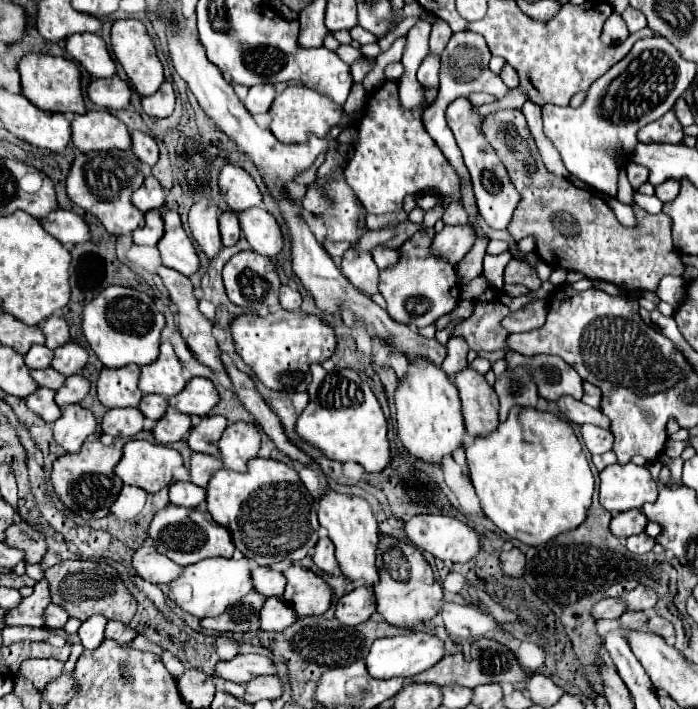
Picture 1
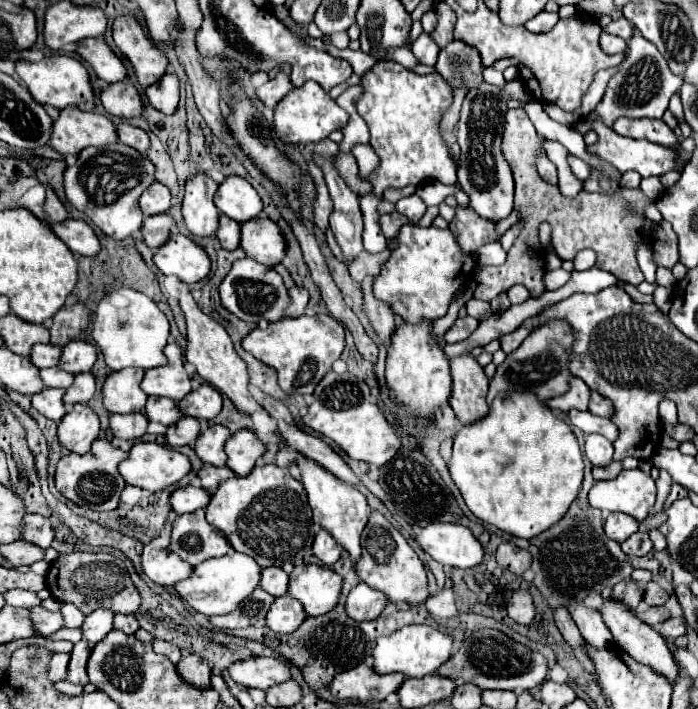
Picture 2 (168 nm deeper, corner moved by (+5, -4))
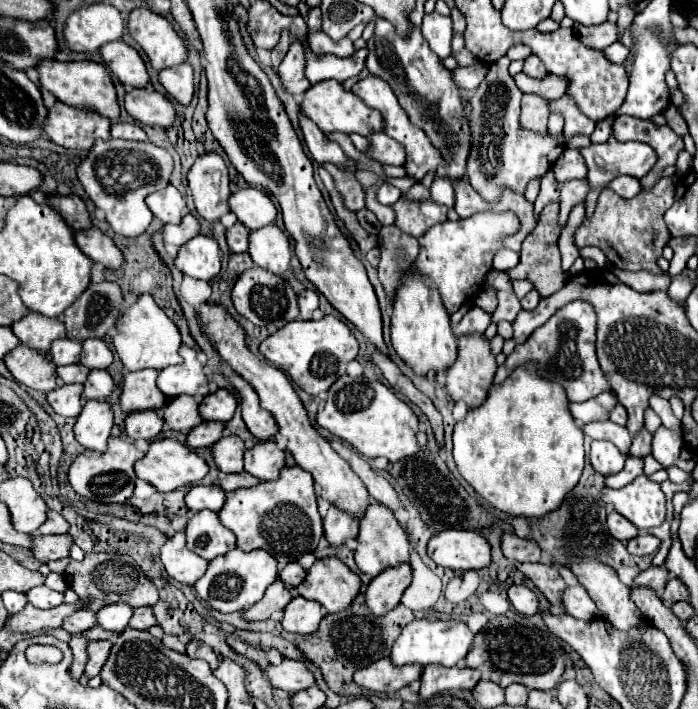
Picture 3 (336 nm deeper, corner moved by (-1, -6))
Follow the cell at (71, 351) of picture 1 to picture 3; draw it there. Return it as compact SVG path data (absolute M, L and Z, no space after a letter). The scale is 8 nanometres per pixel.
M88 338L82 344L82 354L80 354L80 364L94 370L94 368L108 368L112 364L112 350L108 342L98 340L98 338Z

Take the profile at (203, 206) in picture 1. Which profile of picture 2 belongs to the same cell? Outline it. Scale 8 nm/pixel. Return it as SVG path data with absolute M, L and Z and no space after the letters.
M198 172L186 180L186 192L182 202L182 214L188 230L196 236L214 236L218 230L218 208L212 198L218 184L204 172Z

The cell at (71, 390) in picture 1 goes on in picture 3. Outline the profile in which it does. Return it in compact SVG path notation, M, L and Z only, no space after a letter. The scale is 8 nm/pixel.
M90 370L88 380L84 382L84 400L106 400L114 388L114 382L106 370Z

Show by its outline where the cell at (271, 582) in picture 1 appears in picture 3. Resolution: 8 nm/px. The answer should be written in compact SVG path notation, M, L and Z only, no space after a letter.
M292 562L292 564L288 564L286 568L280 570L280 580L284 584L292 586L292 588L296 588L304 580L304 576L306 576L306 572L304 572L304 568L298 562Z

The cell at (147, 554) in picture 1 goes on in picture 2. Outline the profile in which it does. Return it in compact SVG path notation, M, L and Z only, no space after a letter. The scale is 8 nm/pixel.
M172 512L166 522L166 532L162 536L158 536L156 540L148 542L142 552L142 568L144 568L146 576L152 582L162 584L162 586L174 586L180 580L188 578L194 570L188 562L182 562L182 558L178 558L178 554L168 550L170 530L172 530L172 524L176 518L178 518L178 514Z

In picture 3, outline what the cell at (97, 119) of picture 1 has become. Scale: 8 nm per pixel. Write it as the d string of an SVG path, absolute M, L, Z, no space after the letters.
M56 102L48 110L46 134L62 148L90 150L98 138L110 140L110 120L90 108Z

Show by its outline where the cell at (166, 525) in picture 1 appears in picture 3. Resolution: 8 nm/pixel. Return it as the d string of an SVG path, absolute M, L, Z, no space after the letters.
M212 510L196 512L186 526L186 546L204 560L224 556L236 548L234 534L224 528L218 520L218 514Z

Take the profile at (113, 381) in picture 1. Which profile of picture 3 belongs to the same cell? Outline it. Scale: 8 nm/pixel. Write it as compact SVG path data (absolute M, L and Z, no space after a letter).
M138 370L124 374L122 394L120 394L120 408L126 414L140 412L140 410L158 410L164 406L166 396L158 392L156 386L156 370Z

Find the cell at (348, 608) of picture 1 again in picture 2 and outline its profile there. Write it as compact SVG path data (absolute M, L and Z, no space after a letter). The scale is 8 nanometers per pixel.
M360 582L348 594L346 612L350 618L364 622L364 620L378 618L378 614L384 610L386 604L388 604L388 598L384 594L380 594L380 590L374 590L374 588L366 586L364 582Z

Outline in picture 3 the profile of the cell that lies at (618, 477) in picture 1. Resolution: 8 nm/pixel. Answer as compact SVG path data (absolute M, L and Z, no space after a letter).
M644 474L620 490L604 488L600 498L606 506L612 506L618 514L628 518L638 530L660 526L666 516L666 500L660 484Z

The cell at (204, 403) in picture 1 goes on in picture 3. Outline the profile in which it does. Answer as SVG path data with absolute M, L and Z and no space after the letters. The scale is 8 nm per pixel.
M220 388L214 394L208 394L200 402L200 416L202 420L216 420L216 422L228 422L234 416L236 410L236 398Z

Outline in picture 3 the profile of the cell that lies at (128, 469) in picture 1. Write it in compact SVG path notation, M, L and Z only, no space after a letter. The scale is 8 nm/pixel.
M154 440L150 442L150 448L146 452L144 458L140 458L136 464L134 464L134 472L140 480L146 480L148 484L152 484L158 492L172 492L180 486L188 486L188 484L196 484L200 482L206 472L208 472L208 466L206 462L196 454L192 452L188 446L180 444L178 440Z

